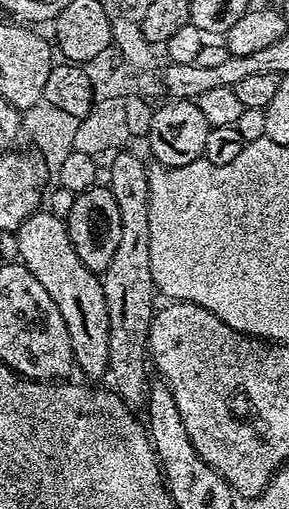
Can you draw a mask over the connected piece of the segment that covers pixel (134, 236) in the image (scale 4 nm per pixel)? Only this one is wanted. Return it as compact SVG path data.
M123 150L119 153L116 153L111 164L111 170L109 172L109 180L107 180L109 187L112 190L112 193L115 194L116 204L119 206L120 212L120 236L119 236L119 245L118 249L115 250L115 255L111 258L111 263L105 273L102 273L102 284L103 284L103 294L107 301L107 314L108 314L108 362L109 362L109 371L108 377L112 378L113 384L112 387L114 391L117 392L118 396L124 400L124 402L129 405L130 408L134 410L142 409L147 403L149 398L149 389L151 387L150 380L147 380L147 351L148 351L148 336L150 326L153 323L153 318L155 315L155 303L153 304L153 292L154 296L156 293L156 285L153 282L153 271L150 268L150 210L149 210L149 175L148 167L144 165L135 155L129 154L129 151Z

